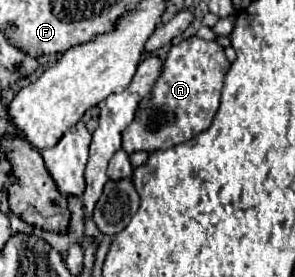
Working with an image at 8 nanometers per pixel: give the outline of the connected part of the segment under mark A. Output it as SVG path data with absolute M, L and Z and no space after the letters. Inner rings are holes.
M197 36L180 40L170 48L164 60L164 70L154 84L148 100L142 100L132 124L122 132L122 150L134 152L156 152L178 146L200 132L204 132L220 106L220 92L230 62L224 48L216 42L205 41Z

